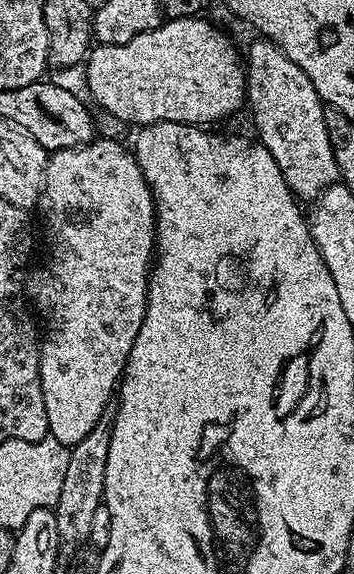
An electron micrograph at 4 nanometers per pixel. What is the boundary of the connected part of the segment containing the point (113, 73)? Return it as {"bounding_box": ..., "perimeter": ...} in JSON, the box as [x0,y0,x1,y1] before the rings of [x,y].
{"bounding_box":[85,16,246,127],"perimeter":[[[193,16],[191,18],[170,18],[161,21],[158,28],[142,32],[138,36],[134,36],[134,40],[126,40],[126,44],[110,44],[109,46],[93,45],[87,59],[85,70],[85,80],[87,82],[87,93],[93,98],[101,111],[107,115],[112,115],[118,121],[131,124],[136,122],[137,127],[149,126],[155,122],[183,122],[186,126],[200,126],[208,124],[204,122],[216,122],[219,118],[228,116],[235,112],[241,105],[246,102],[246,66],[242,61],[242,54],[232,47],[232,42],[226,35],[222,34],[218,29],[212,28],[202,16]]]}

